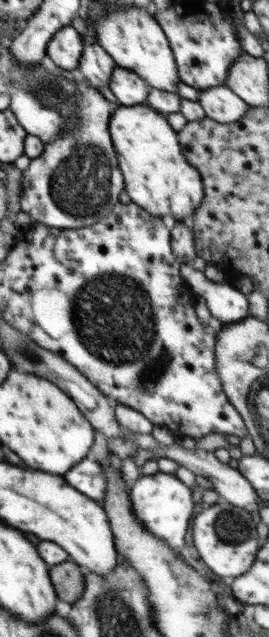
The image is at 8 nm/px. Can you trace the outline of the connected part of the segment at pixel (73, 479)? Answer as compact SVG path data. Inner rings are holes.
M89 457L82 462L78 462L63 477L72 488L75 488L84 496L98 501L100 504L103 502L107 477L102 466L94 458Z

